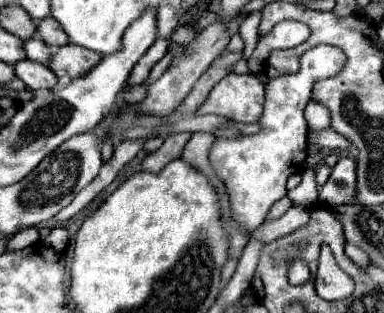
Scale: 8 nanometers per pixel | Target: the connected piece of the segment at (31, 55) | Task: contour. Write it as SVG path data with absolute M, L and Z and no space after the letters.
M38 37L28 39L28 41L24 43L24 49L26 49L28 59L32 59L32 61L44 63L44 61L48 61L48 57L52 57L52 49L50 49L42 39L38 39Z

